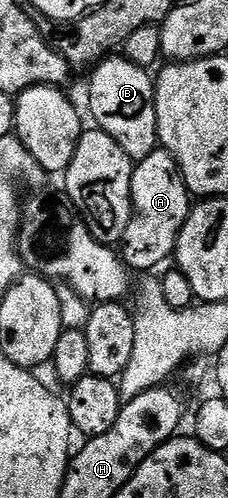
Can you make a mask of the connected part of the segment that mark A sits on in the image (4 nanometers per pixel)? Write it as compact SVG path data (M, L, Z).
M157 149L139 160L132 168L132 220L118 247L125 265L133 272L144 271L140 273L155 272L152 271L155 267L163 268L163 263L175 256L182 225L186 225L193 206L188 186L171 153Z

